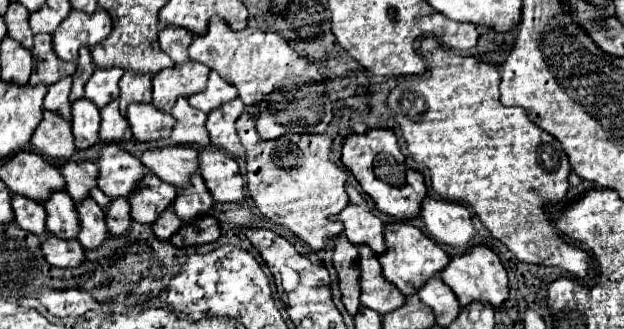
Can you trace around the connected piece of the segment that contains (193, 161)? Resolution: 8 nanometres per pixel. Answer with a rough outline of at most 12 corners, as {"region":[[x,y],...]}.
{"region":[[147,150],[141,162],[163,182],[185,188],[199,172],[199,150]]}

